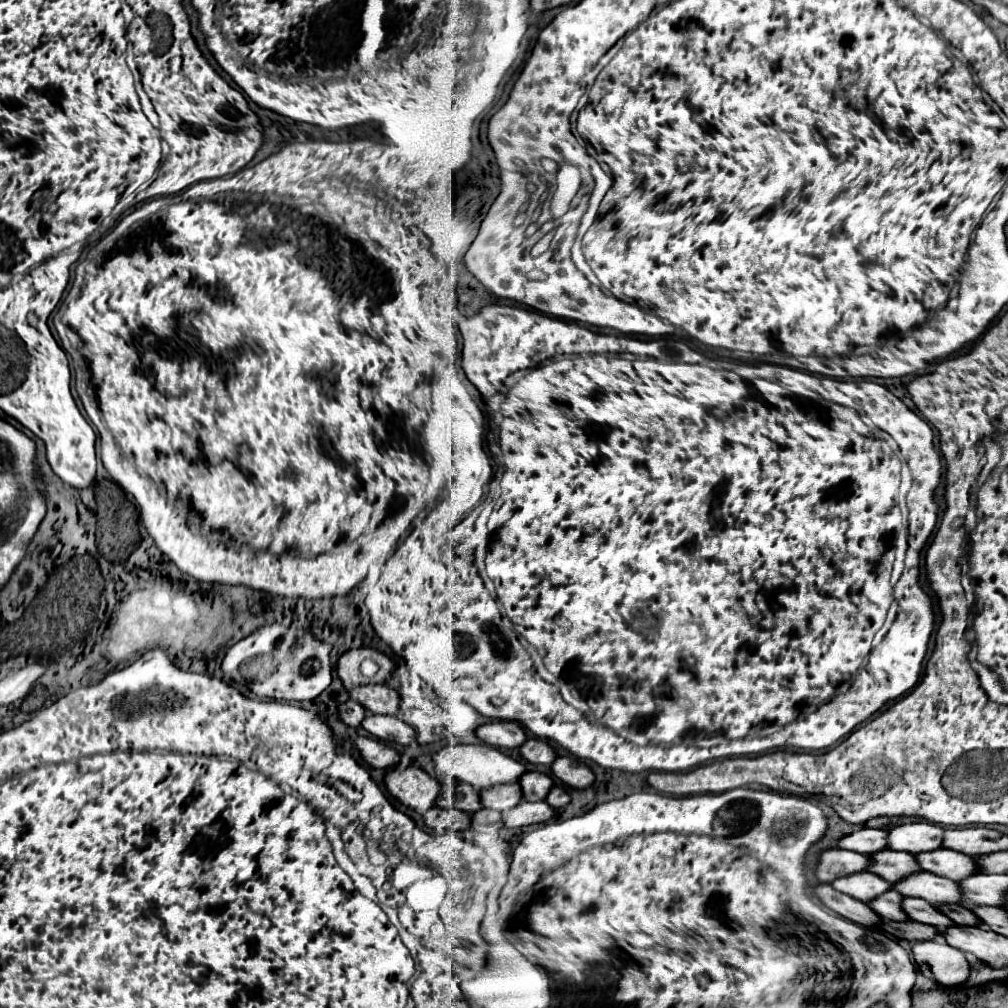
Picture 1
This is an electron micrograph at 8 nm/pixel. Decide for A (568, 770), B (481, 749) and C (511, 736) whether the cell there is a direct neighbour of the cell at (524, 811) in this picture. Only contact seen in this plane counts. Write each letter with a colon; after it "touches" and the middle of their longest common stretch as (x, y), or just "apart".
A: apart
B: apart
C: apart

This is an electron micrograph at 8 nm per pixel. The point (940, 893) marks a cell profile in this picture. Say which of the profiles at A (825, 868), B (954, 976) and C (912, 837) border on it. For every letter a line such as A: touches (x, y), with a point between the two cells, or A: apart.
A: apart
B: apart
C: apart

